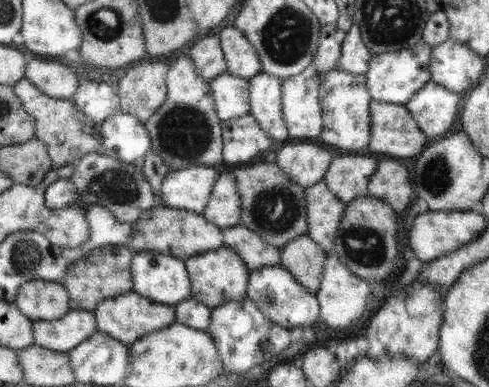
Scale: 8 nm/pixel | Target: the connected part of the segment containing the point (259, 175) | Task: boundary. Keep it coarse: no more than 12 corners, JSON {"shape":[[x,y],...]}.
{"shape":[[273,162],[232,173],[239,225],[282,248],[306,234],[305,187]]}

